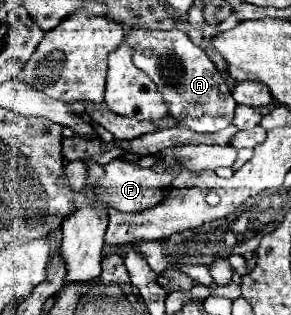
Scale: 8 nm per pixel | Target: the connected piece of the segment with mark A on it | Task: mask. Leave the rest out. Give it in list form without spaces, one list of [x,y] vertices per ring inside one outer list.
[[[132,26],[126,28],[126,42],[134,50],[132,62],[156,82],[176,122],[186,124],[196,132],[218,132],[232,124],[236,102],[230,94],[230,86],[218,74],[206,52],[192,44],[192,40],[182,30],[174,28],[164,32]]]

